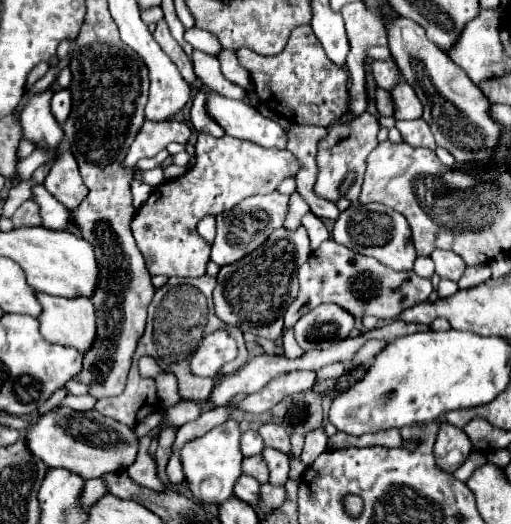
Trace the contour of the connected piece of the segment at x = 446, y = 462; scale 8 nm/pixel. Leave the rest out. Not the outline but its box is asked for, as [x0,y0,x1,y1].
[434,423,472,473]

